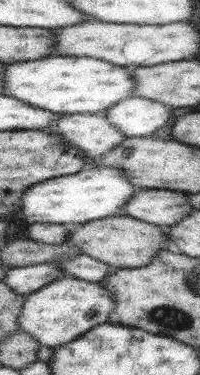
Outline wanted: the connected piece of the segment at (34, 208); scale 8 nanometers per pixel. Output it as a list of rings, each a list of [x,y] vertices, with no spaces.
[[[92,163],[84,165],[78,173],[61,176],[52,181],[40,181],[30,185],[20,195],[22,209],[18,207],[16,217],[26,223],[48,223],[76,227],[88,221],[99,220],[121,213],[123,204],[140,188],[133,187],[127,176],[113,167],[100,167]]]

